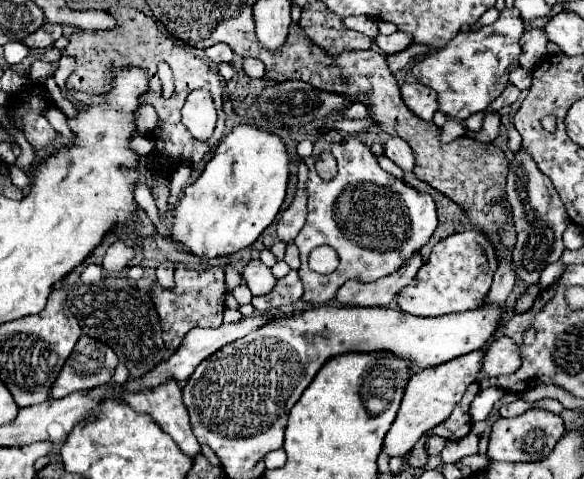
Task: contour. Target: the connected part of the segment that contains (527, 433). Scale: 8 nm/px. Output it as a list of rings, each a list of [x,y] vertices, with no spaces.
[[[529,409],[519,417],[513,419],[503,419],[499,417],[491,429],[491,439],[489,439],[489,459],[493,461],[541,461],[545,459],[555,443],[563,437],[565,425],[563,419],[555,413],[543,411],[543,409]]]

